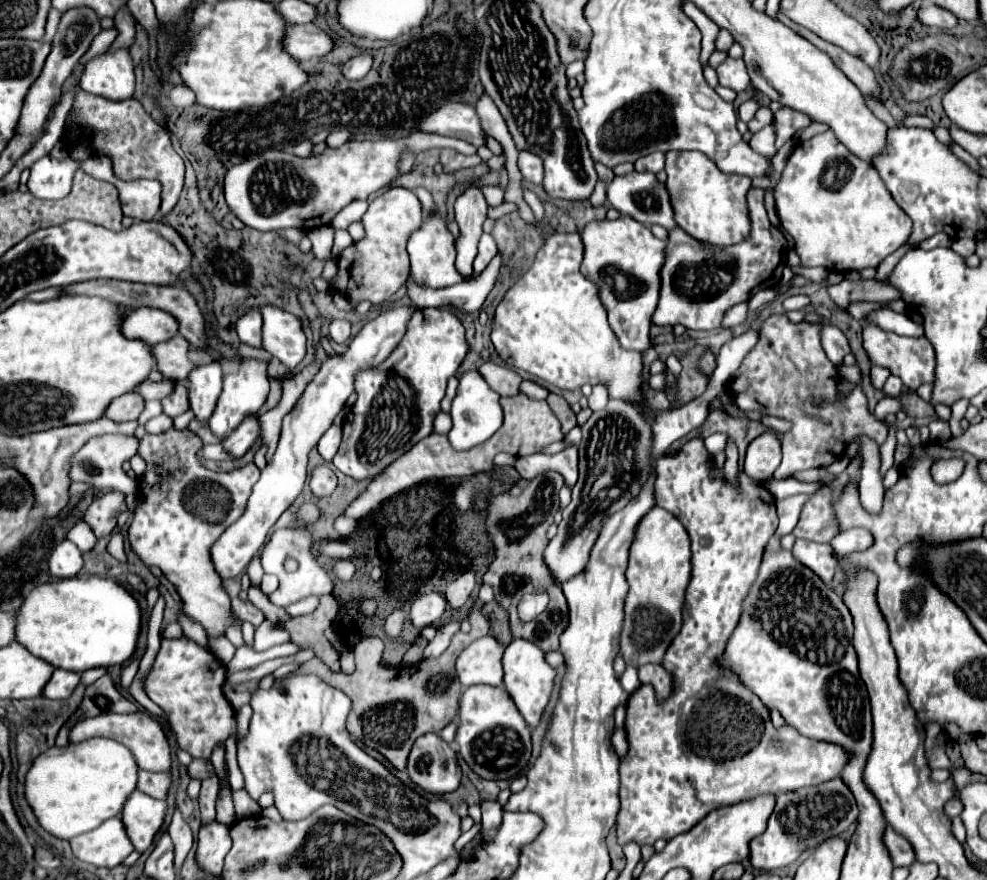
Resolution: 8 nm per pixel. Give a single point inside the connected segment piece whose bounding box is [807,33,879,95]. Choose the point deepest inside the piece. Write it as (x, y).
(853, 67)

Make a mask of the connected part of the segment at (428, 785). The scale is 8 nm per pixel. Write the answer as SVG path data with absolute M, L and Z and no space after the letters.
M427 733L415 741L407 773L417 787L435 795L455 791L461 781L457 753L437 733Z

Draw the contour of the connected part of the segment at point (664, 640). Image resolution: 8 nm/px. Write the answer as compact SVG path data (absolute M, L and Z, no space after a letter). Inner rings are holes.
M653 507L639 523L637 537L631 545L629 551L629 567L627 567L627 583L629 583L629 593L625 599L625 623L621 631L621 653L627 665L639 667L645 663L661 663L661 657L673 637L681 629L681 607L683 607L683 597L685 589L691 579L691 551L689 551L689 535L681 521L673 517L669 511L661 507Z

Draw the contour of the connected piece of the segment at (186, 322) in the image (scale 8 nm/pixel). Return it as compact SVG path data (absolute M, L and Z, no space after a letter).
M97 279L97 281L83 281L77 285L67 285L65 287L67 295L99 295L111 301L117 301L121 305L131 305L131 307L157 307L179 321L179 335L183 335L195 349L207 349L209 345L209 335L205 329L205 317L193 299L193 295L183 289L183 287L159 287L159 285L143 285L143 283L129 283L129 281L113 281L113 279Z

